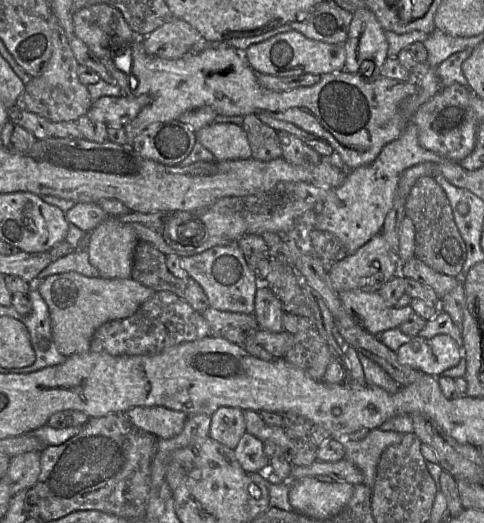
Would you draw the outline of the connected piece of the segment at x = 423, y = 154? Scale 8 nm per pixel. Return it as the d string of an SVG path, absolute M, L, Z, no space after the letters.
M408 123L406 128L404 129L402 135L398 139L393 140L393 141L389 142L388 144L386 144L382 148L382 150L379 153L379 155L377 156L377 158L372 163L365 165L365 166L360 166L360 167L353 169L353 170L349 170L347 178L344 181L344 183L340 187L337 187L335 189L331 189L329 191L323 205L316 209L317 215L316 215L316 223L315 223L314 228L318 229L318 230L322 230L322 231L327 231L327 232L334 234L342 242L342 244L344 246L345 253L347 255L353 254L360 247L362 247L364 244L366 244L373 236L381 233L381 229L382 229L385 217L393 206L393 201L394 201L398 181L399 181L399 178L400 178L400 175L402 174L402 172L405 171L406 169L412 167L412 166L419 164L419 163L423 163L423 162L439 163L441 161L450 161L450 160L446 160L443 157L441 157L440 155L421 147L419 144L419 141L418 141L417 127L415 126L414 123Z

